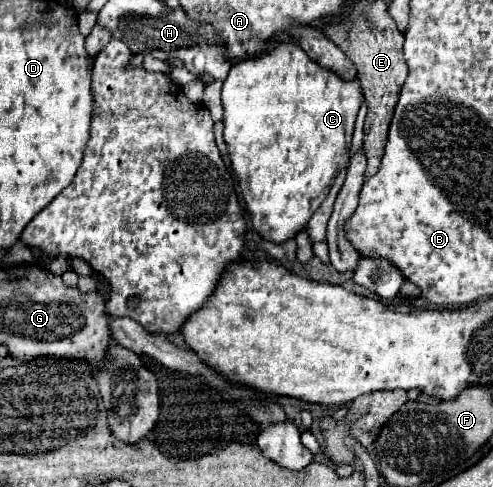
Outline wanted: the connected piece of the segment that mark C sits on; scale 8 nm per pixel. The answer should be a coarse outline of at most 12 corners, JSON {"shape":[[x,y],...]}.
{"shape":[[296,44],[223,82],[254,232],[306,230],[350,160],[360,82]]}

